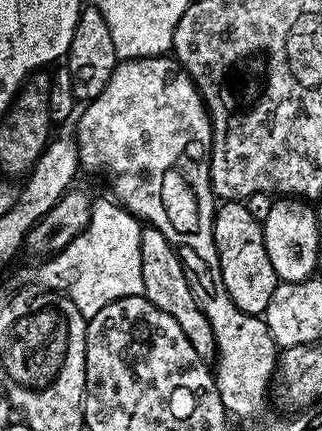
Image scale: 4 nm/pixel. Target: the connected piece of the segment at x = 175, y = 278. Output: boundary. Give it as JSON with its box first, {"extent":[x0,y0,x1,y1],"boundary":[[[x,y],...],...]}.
{"extent":[140,226,216,361],"boundary":[[[149,226],[143,227],[140,238],[140,261],[143,271],[142,295],[151,300],[157,308],[164,310],[164,314],[172,314],[172,318],[176,318],[176,326],[184,330],[188,342],[192,342],[196,354],[200,354],[202,360],[213,361],[216,349],[212,326],[194,297],[191,277],[183,266],[182,259],[178,257],[174,245],[168,242],[168,238],[164,238],[160,230]]]}

